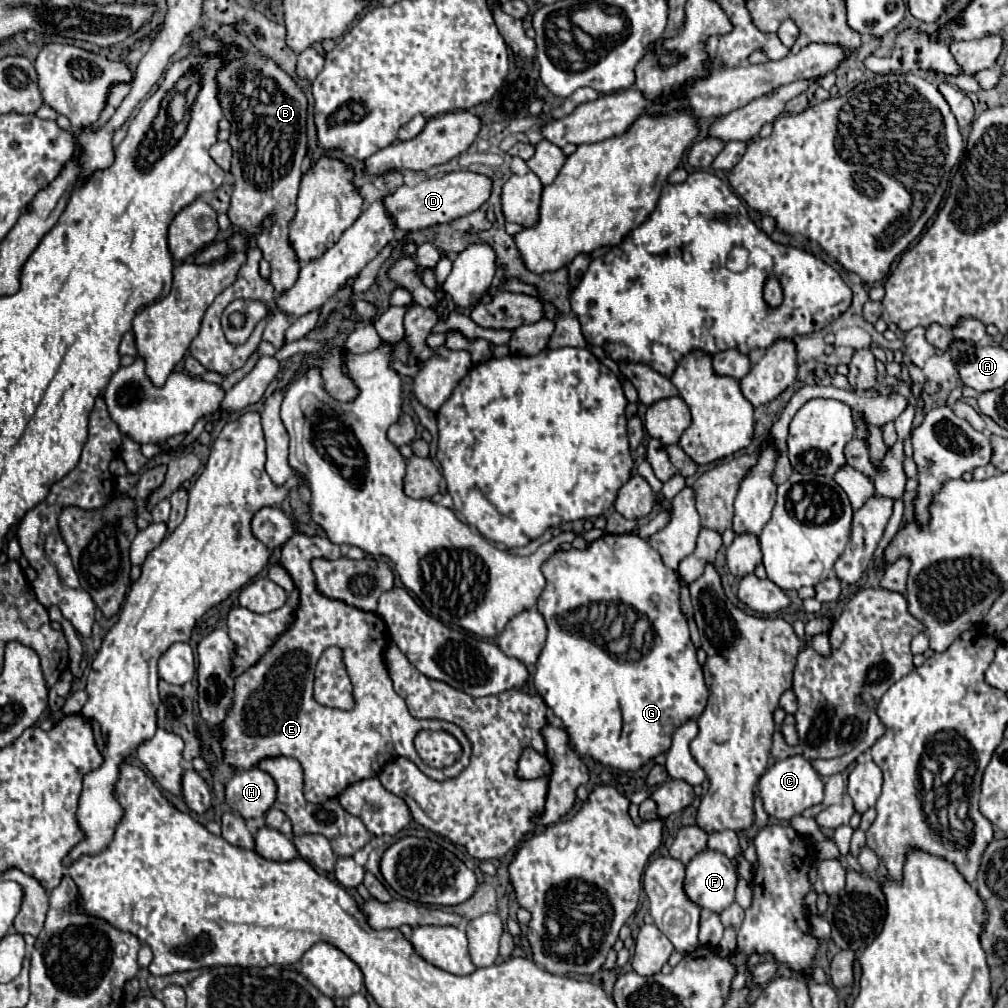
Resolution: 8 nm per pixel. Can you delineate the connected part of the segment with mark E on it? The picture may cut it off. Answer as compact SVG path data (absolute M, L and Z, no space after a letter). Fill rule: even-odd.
M297 532L281 550L281 566L291 574L291 578L301 594L299 608L295 612L293 626L277 638L277 642L269 648L269 652L255 666L251 666L245 674L241 674L235 680L233 704L227 710L225 722L219 724L219 732L221 732L219 742L223 748L223 762L227 766L231 766L233 770L241 772L241 770L249 770L249 768L257 766L259 760L263 760L263 758L293 756L303 766L305 798L315 804L325 802L327 798L339 796L347 786L351 786L359 780L377 776L391 760L395 760L399 756L409 758L425 776L429 776L433 780L441 782L441 780L457 778L461 774L461 770L469 766L471 742L463 734L463 730L451 722L435 720L435 718L417 720L409 714L405 700L393 690L393 684L391 684L391 678L389 678L389 672L385 666L383 652L391 644L391 636L389 636L389 630L387 630L387 624L383 622L383 618L375 612L365 612L365 610L353 608L341 600L331 600L317 590L315 574L311 570L311 560L313 558L337 560L339 556L341 556L339 546L333 544L329 538L307 536L303 532ZM331 646L337 646L343 652L345 670L351 678L351 684L357 688L357 706L353 706L351 710L325 708L325 706L319 706L319 702L313 698L315 664L321 658L321 654ZM419 730L451 730L451 734L455 734L455 738L459 738L459 742L463 746L463 754L461 754L459 762L455 762L455 766L449 766L447 770L435 770L431 766L423 766L423 762L419 762L419 754L415 754L415 746L411 746L411 738L415 738L415 734Z

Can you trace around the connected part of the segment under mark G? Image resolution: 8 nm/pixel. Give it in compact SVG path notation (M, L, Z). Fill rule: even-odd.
M603 534L599 540L591 542L585 550L575 550L575 548L557 550L547 562L543 562L541 572L547 580L547 586L545 586L543 594L539 596L539 612L543 614L549 634L547 634L545 648L543 648L539 662L537 662L537 672L533 675L534 686L537 686L537 692L541 694L545 704L553 710L553 714L563 722L565 732L569 734L569 746L577 754L589 756L589 758L593 758L605 766L617 768L617 770L639 770L651 758L669 750L671 736L673 736L675 728L685 724L687 720L697 720L703 714L705 704L707 704L707 696L709 696L709 690L703 682L701 664L697 662L697 656L695 656L695 646L689 638L687 620L679 608L679 588L681 588L679 576L677 576L677 572L667 570L667 566L663 566L663 560L659 558L659 554L651 548L651 544L647 540L643 540L639 536L621 536L621 534ZM619 622L623 628L621 632L617 632Z

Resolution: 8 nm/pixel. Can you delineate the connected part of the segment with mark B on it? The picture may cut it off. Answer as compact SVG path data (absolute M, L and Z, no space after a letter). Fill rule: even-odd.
M247 50L247 56L235 62L229 62L219 72L219 102L223 106L225 118L231 122L231 138L229 144L233 148L231 174L235 176L235 188L231 196L231 208L227 212L231 224L235 224L245 234L253 236L257 246L263 252L263 258L271 266L271 284L277 294L291 288L299 274L299 262L295 252L287 242L289 222L295 216L295 198L301 180L301 162L307 154L307 98L299 90L297 82L287 76L271 58L253 54ZM275 214L275 224L271 228L263 228L261 222L265 216Z

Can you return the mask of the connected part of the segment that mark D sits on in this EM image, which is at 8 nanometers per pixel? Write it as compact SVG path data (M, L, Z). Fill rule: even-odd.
M449 172L441 178L429 178L419 182L417 186L401 186L395 192L383 196L383 204L387 214L391 216L395 228L403 232L411 230L421 230L421 228L431 228L439 226L451 220L457 220L465 214L475 212L491 194L491 180L487 176L475 174L475 172Z

